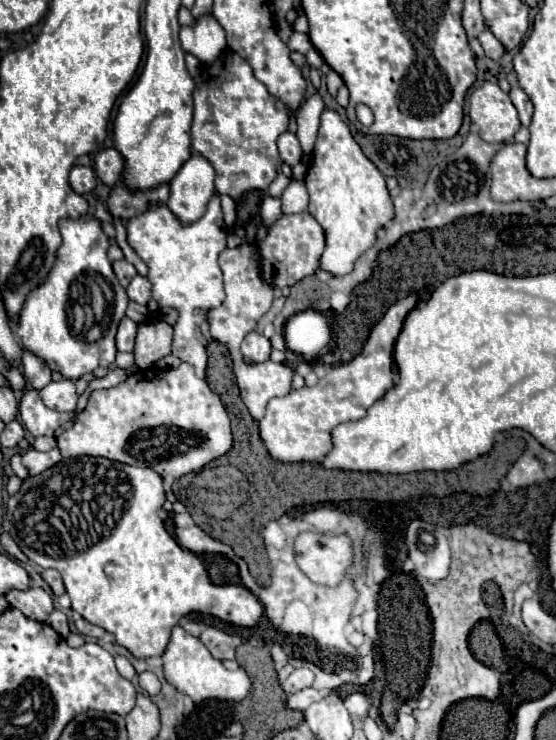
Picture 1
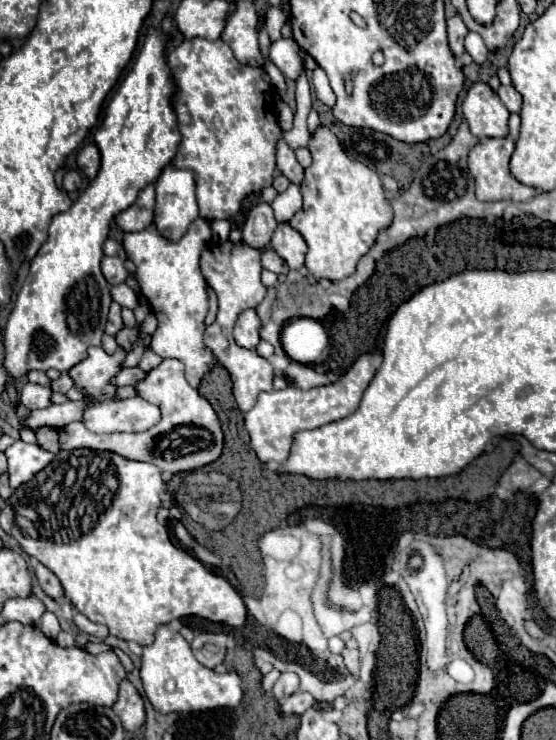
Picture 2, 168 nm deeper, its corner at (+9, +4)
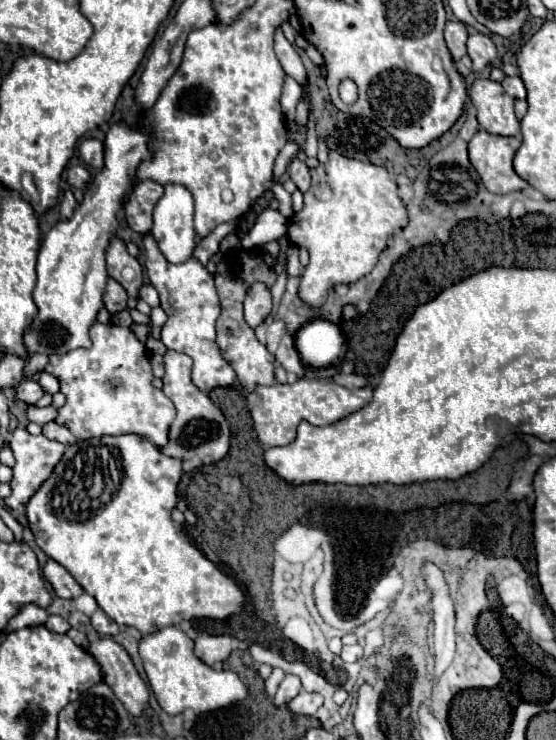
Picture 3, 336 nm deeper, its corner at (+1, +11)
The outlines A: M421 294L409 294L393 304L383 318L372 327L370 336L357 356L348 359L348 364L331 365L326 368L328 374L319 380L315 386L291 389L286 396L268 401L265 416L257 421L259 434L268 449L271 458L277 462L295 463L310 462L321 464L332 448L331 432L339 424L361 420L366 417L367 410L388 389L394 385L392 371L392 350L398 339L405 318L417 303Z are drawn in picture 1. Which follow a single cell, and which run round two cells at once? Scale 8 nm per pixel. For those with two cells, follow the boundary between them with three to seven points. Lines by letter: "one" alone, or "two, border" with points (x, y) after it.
A: one

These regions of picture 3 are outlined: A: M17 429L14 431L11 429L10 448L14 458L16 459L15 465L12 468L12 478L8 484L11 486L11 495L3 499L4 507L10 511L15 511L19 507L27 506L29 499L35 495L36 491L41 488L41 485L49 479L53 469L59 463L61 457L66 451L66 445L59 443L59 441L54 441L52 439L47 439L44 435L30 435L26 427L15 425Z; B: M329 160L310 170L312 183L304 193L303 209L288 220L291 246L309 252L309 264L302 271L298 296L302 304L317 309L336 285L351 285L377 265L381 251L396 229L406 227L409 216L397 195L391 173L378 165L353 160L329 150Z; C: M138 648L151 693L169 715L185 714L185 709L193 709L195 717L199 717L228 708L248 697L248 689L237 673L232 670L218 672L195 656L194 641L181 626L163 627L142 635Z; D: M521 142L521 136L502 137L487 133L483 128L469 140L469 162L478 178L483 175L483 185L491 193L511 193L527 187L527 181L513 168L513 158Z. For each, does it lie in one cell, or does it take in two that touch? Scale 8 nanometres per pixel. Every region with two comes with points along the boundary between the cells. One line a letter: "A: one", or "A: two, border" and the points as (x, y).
A: one
B: one
C: one
D: one

